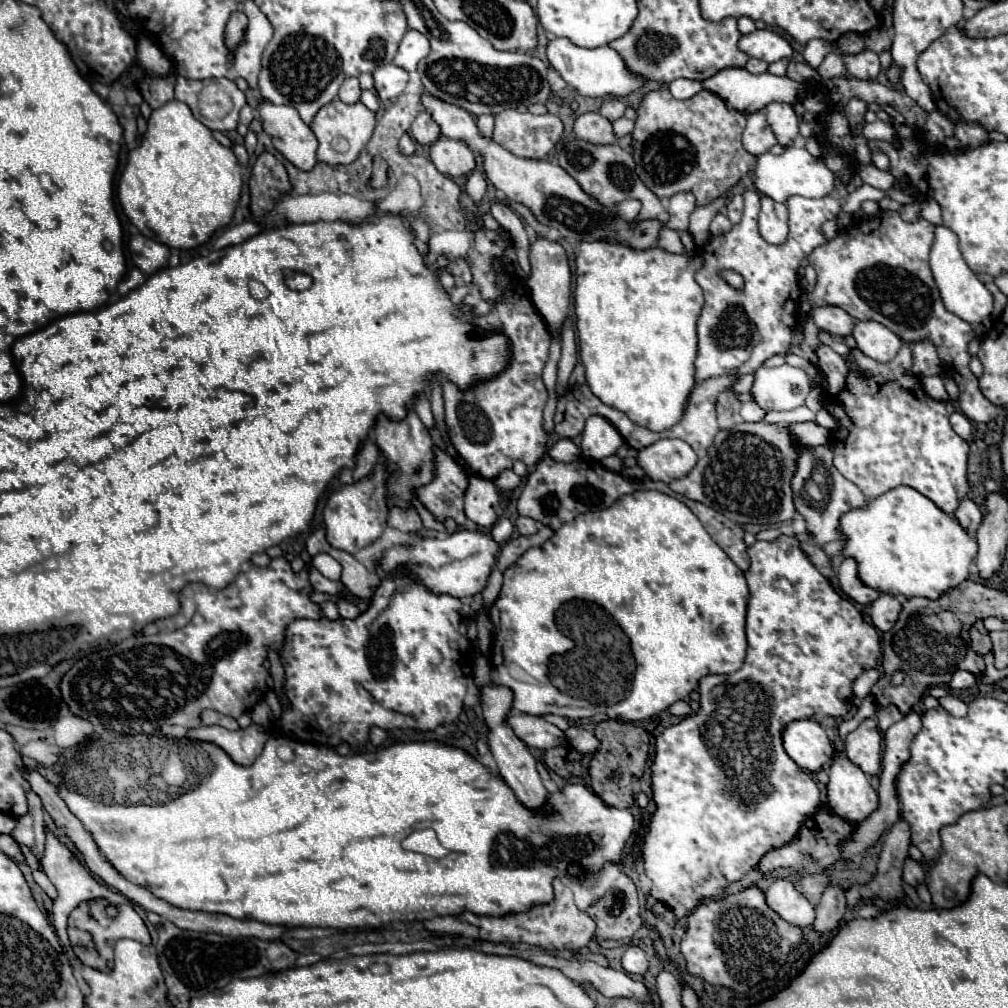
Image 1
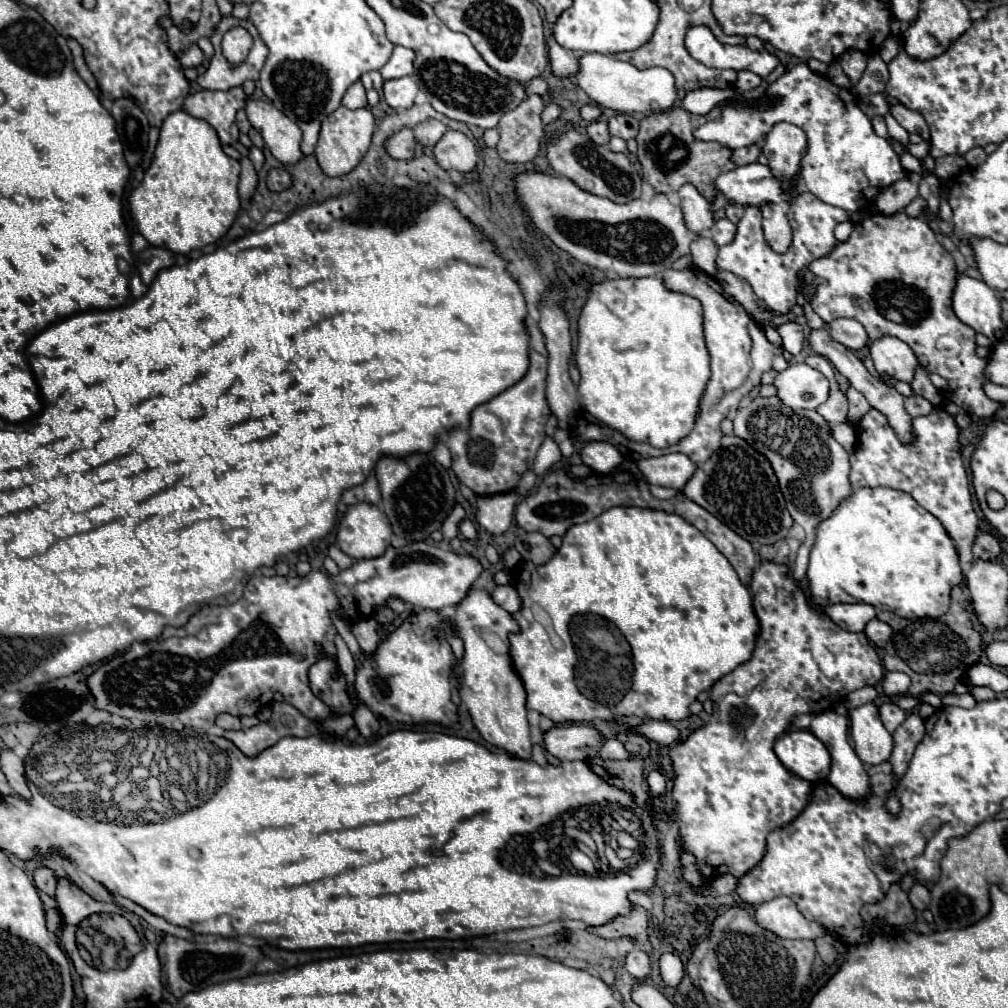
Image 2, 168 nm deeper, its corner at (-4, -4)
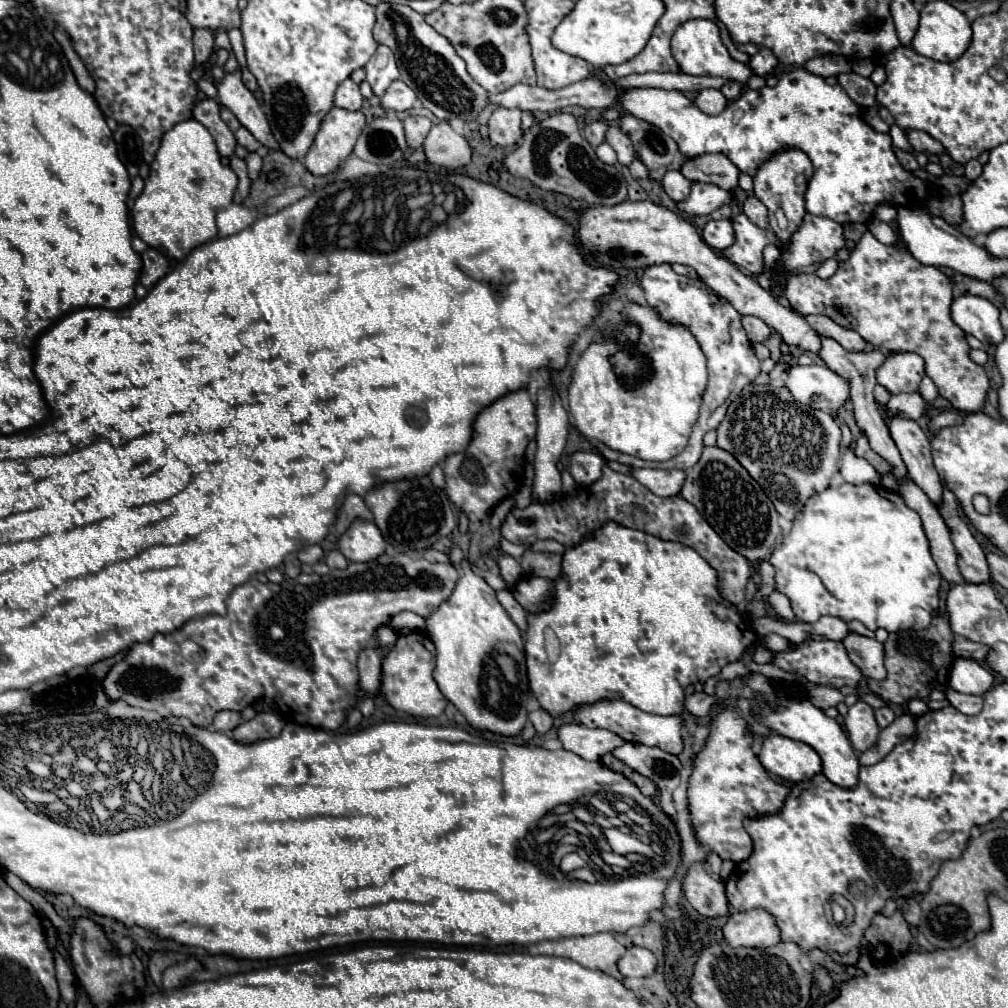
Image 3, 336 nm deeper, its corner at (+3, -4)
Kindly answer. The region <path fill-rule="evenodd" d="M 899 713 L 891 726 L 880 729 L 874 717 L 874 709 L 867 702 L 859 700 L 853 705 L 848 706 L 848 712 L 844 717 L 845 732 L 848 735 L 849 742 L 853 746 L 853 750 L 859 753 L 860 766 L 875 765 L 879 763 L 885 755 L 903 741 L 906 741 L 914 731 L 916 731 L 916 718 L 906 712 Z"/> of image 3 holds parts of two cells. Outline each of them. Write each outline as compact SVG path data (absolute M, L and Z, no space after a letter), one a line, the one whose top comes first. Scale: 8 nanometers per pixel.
M859 700L848 706L844 718L845 732L855 752L867 751L877 744L880 728L867 702Z
M906 712L899 713L891 726L880 729L877 744L867 751L859 753L860 766L875 765L885 755L916 731L916 718Z

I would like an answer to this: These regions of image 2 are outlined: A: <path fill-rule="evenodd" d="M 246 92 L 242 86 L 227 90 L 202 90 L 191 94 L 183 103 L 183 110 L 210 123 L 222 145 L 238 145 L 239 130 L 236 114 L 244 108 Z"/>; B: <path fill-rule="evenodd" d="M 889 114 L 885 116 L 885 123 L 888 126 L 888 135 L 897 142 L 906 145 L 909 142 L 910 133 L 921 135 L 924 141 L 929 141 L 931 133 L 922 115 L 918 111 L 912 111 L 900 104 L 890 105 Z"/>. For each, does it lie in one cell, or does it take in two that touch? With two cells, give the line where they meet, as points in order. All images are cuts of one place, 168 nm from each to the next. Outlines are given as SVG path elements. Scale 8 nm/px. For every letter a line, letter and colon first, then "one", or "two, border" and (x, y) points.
A: one
B: two, border (889, 114), (899, 124), (909, 133)

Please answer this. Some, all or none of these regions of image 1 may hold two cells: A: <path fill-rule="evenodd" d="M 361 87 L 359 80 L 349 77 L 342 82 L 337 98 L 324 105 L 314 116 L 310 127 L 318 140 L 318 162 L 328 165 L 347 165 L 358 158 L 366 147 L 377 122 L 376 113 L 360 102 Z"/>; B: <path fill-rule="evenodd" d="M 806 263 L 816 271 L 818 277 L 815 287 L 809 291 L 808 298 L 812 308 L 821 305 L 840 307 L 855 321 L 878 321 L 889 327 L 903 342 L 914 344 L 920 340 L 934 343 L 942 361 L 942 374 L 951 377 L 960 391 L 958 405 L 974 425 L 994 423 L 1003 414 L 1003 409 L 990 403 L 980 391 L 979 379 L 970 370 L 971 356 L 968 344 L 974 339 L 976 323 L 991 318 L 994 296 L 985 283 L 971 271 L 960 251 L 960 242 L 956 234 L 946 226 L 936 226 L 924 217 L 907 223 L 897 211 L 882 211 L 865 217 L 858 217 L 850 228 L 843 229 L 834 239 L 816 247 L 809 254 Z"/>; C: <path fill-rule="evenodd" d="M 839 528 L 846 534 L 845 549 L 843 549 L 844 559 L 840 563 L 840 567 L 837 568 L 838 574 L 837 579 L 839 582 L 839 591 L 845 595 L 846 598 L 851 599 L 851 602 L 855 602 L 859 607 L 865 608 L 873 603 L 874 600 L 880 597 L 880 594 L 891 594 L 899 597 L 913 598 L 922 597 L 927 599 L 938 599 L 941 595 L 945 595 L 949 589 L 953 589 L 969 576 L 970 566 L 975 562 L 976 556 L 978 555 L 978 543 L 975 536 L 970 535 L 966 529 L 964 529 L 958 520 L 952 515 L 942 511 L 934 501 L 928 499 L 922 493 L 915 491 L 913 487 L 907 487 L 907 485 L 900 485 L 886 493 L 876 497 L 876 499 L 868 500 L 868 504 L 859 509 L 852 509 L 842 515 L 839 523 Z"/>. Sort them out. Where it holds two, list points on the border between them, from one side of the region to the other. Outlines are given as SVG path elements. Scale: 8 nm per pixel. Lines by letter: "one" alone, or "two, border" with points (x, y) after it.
A: two, border (337, 98), (348, 104), (359, 102)
B: two, border (935, 227), (934, 238), (928, 255), (928, 263), (937, 291), (943, 305), (973, 327)
C: two, border (844, 556), (851, 557), (857, 565), (857, 575), (868, 586), (881, 593)

